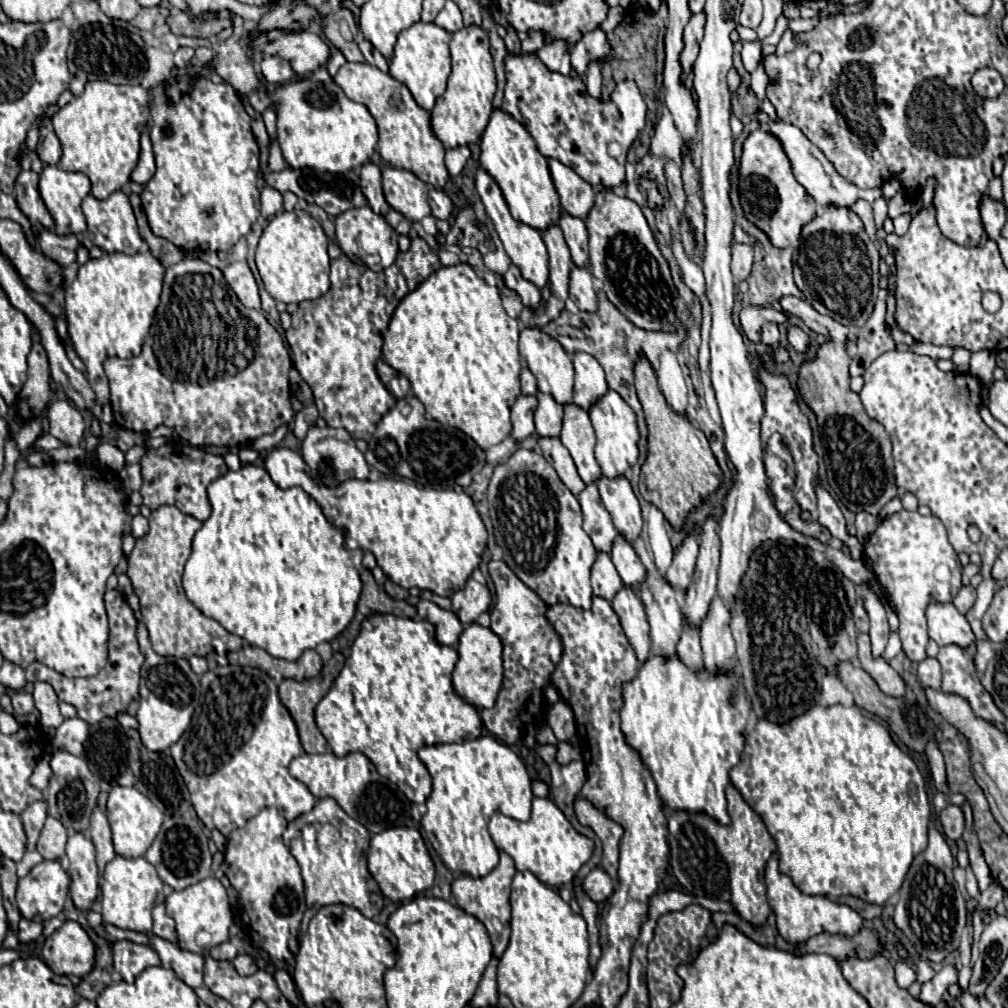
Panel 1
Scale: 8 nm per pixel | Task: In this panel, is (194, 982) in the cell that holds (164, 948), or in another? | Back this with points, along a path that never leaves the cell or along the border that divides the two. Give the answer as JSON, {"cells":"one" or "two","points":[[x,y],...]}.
{"cells":"one","points":[[184,965]]}

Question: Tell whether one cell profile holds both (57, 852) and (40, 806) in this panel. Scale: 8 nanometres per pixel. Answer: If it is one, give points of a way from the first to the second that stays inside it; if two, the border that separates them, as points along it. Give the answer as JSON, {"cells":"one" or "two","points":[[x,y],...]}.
{"cells":"two","points":[[36,849],[36,844],[38,838],[40,837],[40,832],[42,831],[43,825],[45,824],[45,821],[47,820],[47,817],[49,815]]}

